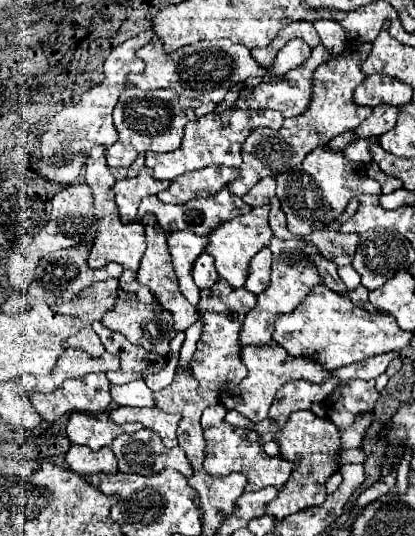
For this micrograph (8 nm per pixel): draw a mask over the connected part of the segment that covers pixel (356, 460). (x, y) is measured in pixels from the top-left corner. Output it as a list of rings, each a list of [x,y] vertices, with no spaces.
[[[360,448],[354,450],[344,450],[340,456],[340,464],[362,464],[366,460],[364,452]]]

